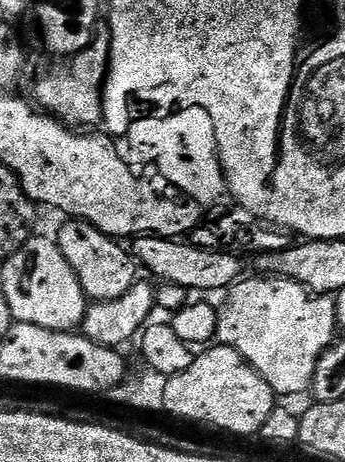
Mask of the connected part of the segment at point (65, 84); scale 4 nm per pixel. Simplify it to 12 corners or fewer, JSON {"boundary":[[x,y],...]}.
{"boundary":[[110,30],[36,81],[34,102],[72,129],[103,121]]}

